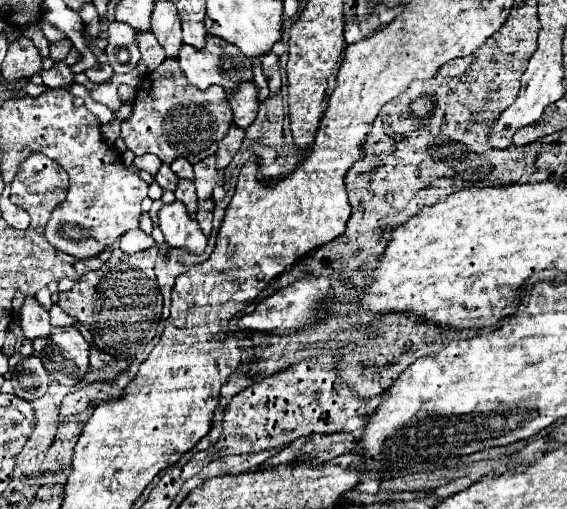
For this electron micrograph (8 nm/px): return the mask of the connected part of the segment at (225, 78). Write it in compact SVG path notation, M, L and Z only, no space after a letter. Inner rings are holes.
M208 36L206 50L196 50L196 48L184 44L182 50L180 50L178 62L180 62L180 68L184 70L188 82L198 86L200 90L206 90L206 88L216 84L216 86L222 86L228 92L236 92L242 82L254 80L252 60L242 56L242 52L238 52L238 48L234 48L232 44L226 44L222 38L216 38L216 36Z

